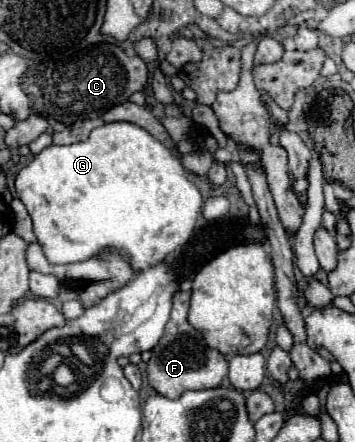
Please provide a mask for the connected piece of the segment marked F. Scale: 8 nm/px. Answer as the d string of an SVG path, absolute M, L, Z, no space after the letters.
M177 292L173 298L173 310L171 318L165 326L165 334L161 338L161 350L159 344L151 350L151 360L147 362L147 380L149 384L167 398L179 398L187 390L207 390L217 388L221 380L227 376L227 360L221 352L207 348L205 340L199 330L195 330L187 322L189 312L189 292Z

